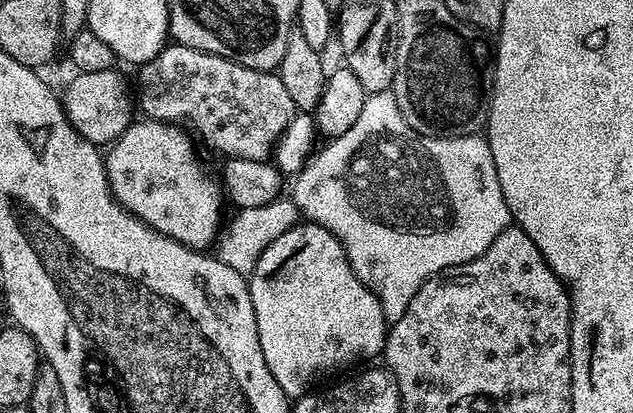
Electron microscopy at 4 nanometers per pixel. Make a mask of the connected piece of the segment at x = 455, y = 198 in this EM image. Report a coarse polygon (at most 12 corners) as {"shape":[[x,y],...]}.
{"shape":[[391,90],[294,177],[394,321],[510,226],[483,134]]}

